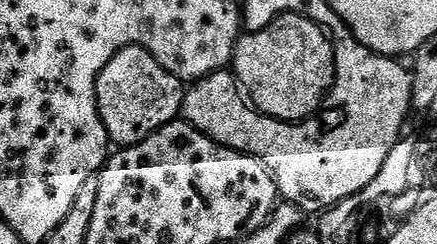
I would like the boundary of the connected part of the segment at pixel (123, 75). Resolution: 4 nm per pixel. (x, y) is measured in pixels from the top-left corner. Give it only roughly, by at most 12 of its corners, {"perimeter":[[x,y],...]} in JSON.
{"perimeter":[[129,45],[96,79],[109,144],[138,145],[182,112],[183,81]]}

